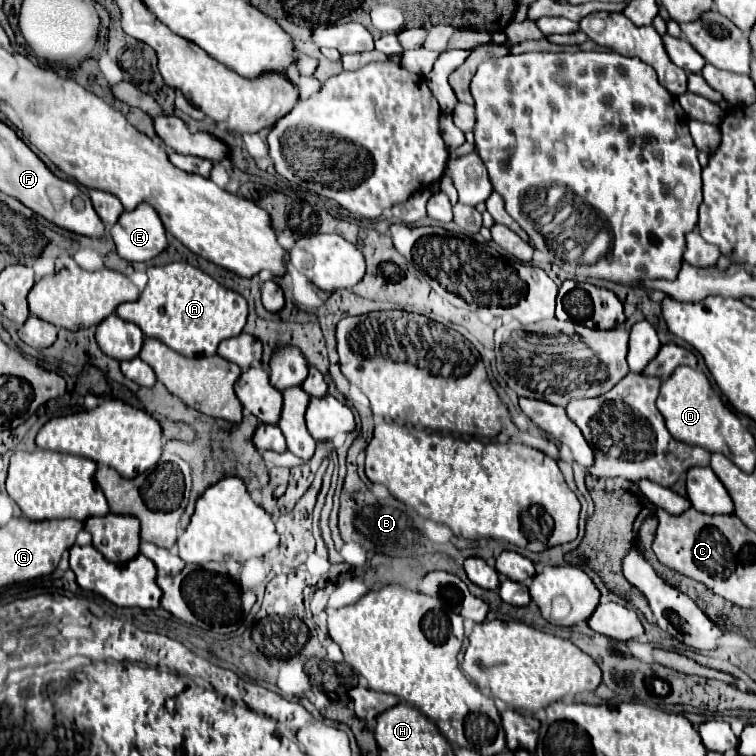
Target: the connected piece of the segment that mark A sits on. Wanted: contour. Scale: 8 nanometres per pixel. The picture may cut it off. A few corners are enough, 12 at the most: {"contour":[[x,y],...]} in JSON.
{"contour":[[186,262],[116,308],[188,358],[242,332],[246,300]]}

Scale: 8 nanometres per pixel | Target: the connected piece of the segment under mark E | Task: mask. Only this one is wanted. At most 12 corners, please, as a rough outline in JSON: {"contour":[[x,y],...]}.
{"contour":[[148,204],[122,212],[110,236],[122,258],[146,262],[166,248]]}

